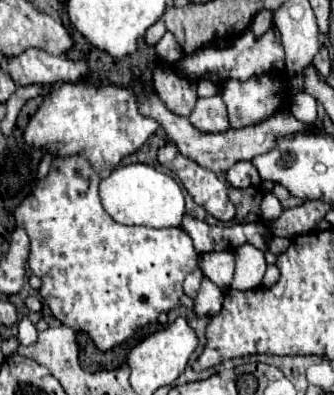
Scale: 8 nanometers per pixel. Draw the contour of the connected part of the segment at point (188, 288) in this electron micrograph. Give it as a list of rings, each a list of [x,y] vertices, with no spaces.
[[[196,269],[194,273],[190,273],[188,277],[186,277],[186,281],[184,281],[184,293],[188,295],[188,297],[196,297],[196,293],[198,293],[198,289],[200,289],[200,281],[202,281],[202,273],[200,273],[200,269]]]

